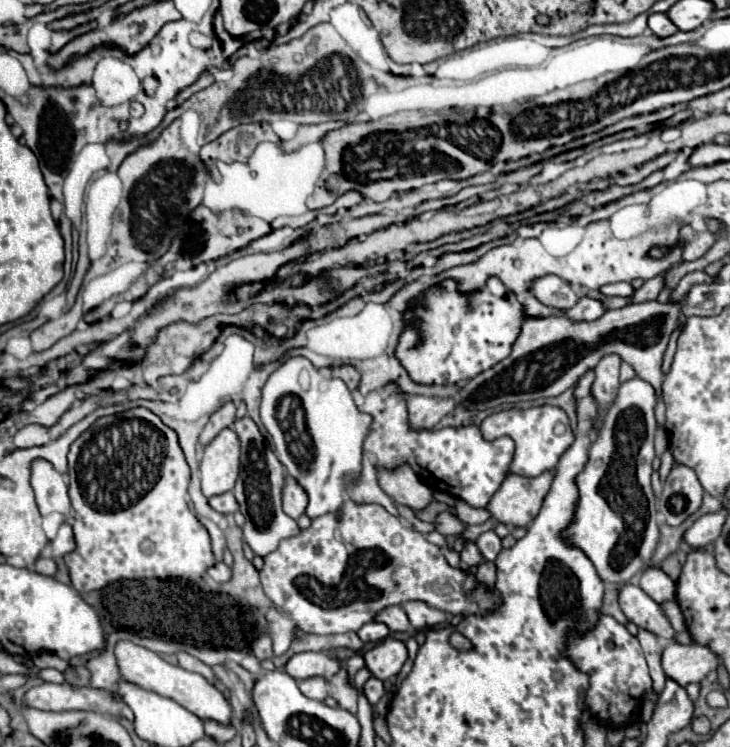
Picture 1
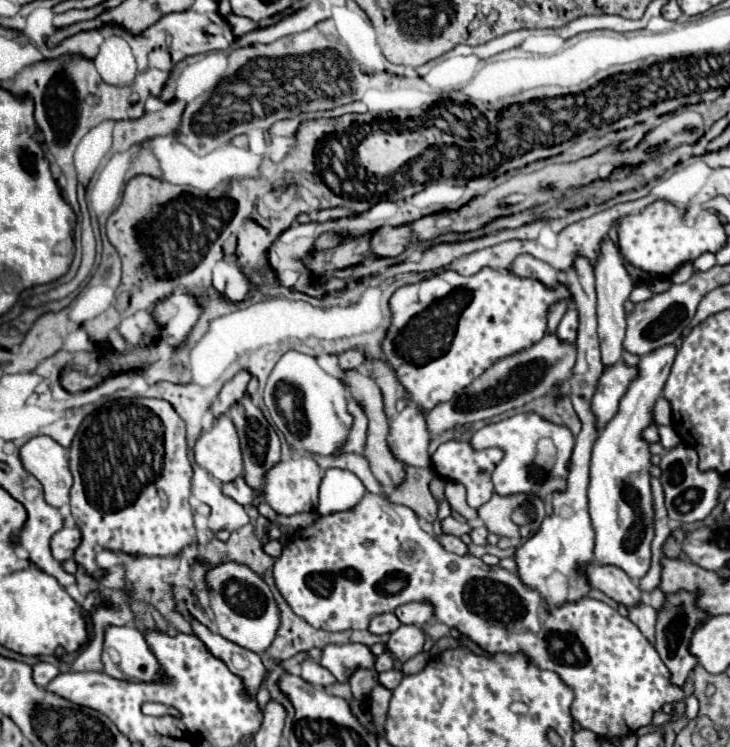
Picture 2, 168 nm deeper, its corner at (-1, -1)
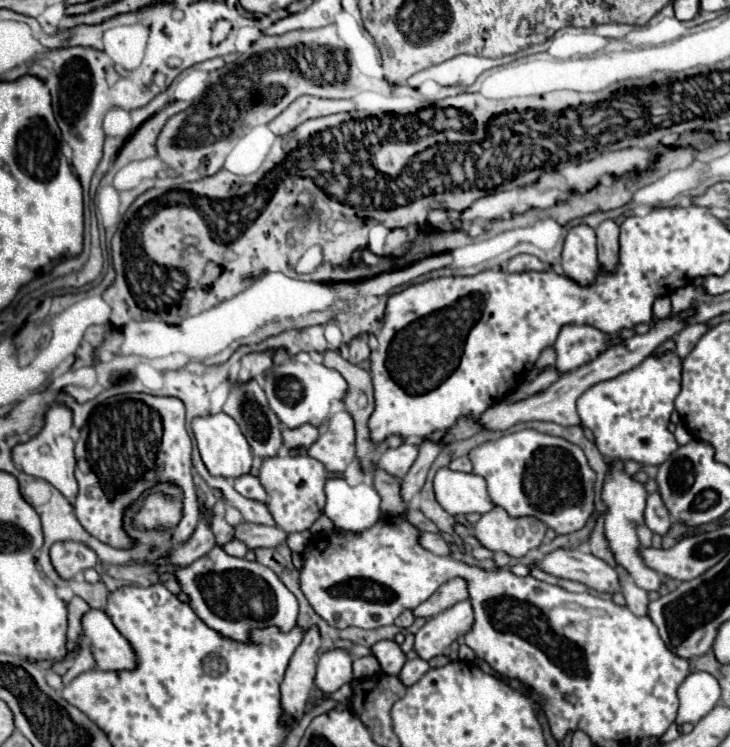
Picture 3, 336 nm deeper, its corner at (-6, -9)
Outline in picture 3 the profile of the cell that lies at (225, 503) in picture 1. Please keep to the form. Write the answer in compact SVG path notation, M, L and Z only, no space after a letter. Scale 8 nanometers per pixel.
M252 474L236 478L236 480L234 480L234 488L236 488L242 496L246 496L246 498L254 498L254 500L260 500L260 502L266 500L266 490L264 490L264 486L262 486L260 480L258 480L256 476L252 476Z

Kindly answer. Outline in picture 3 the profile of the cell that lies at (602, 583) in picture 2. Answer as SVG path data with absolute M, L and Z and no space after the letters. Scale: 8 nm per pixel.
M556 548L538 560L538 568L564 580L576 580L598 592L620 590L618 572L584 550Z

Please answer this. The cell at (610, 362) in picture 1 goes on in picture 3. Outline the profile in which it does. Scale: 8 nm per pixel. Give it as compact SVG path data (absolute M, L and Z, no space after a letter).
M604 220L596 228L598 238L598 260L602 264L602 270L612 272L618 264L618 226L614 220Z

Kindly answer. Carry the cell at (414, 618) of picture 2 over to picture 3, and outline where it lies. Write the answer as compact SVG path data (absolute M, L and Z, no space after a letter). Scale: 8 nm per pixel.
M460 576L456 580L448 580L444 582L426 602L422 602L414 614L416 618L424 616L424 618L432 618L438 612L454 606L456 602L462 602L464 598L468 598L468 584L464 584L464 580L460 580Z

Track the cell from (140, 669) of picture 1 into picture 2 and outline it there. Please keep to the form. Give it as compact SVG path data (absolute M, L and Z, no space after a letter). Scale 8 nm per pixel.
M131 626L109 628L103 646L105 674L127 682L159 682L165 680L159 662L151 652L145 636Z

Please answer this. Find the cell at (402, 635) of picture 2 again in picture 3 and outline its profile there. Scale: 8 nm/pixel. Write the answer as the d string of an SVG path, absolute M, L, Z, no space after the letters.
M462 600L452 608L440 612L438 616L430 618L418 632L414 648L420 658L430 660L438 654L444 654L454 640L464 636L468 628L472 628L472 604Z

